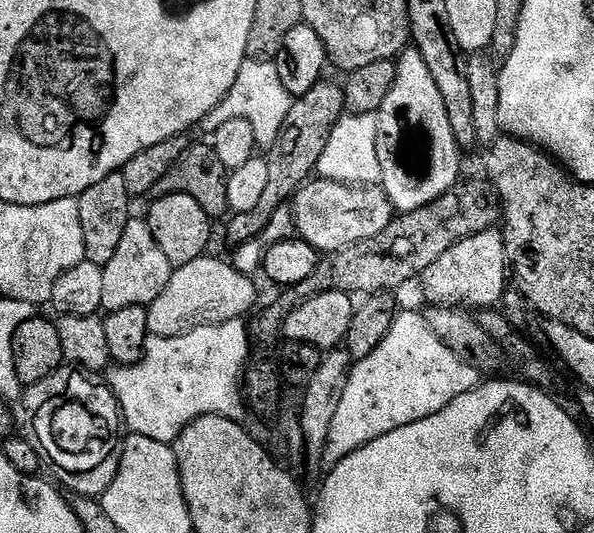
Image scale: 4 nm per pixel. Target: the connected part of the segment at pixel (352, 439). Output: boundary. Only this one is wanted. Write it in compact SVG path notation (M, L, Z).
M400 311L385 342L369 358L354 361L349 386L345 386L341 407L329 430L326 463L337 465L349 454L369 446L369 442L377 442L377 438L385 438L385 434L393 434L401 426L421 422L421 418L445 410L453 398L469 394L480 383L481 374L433 334L426 315Z

